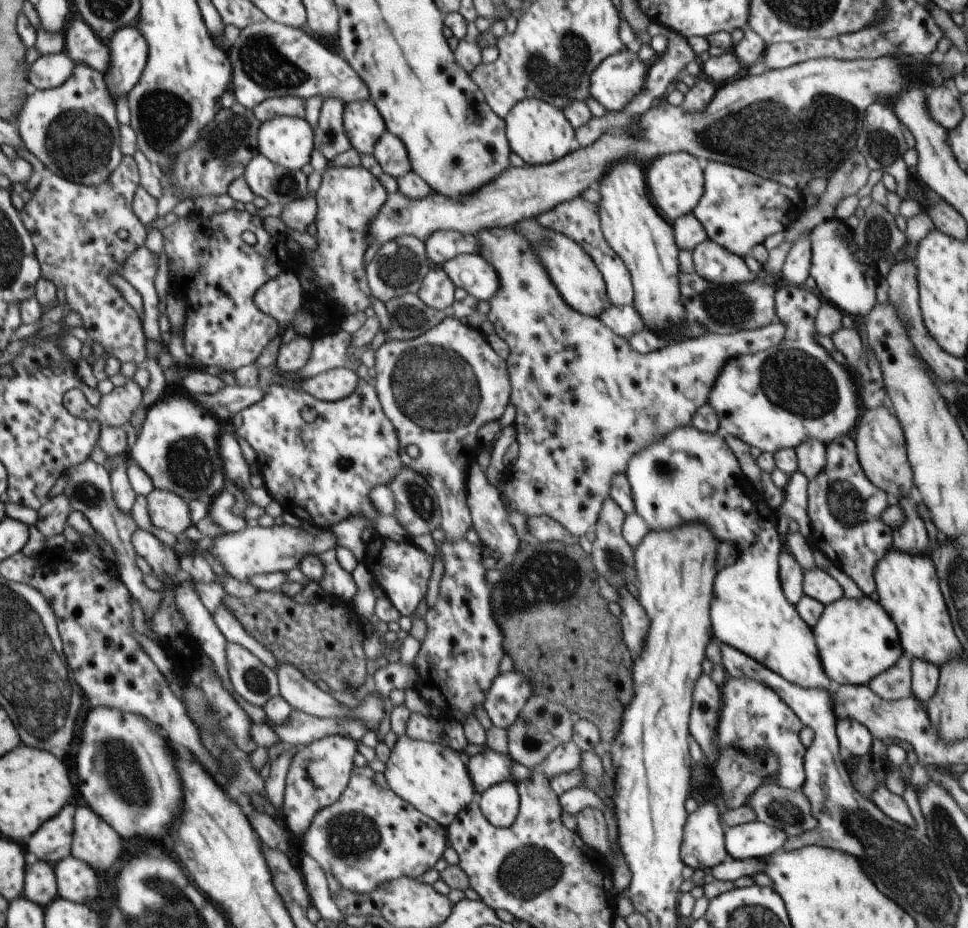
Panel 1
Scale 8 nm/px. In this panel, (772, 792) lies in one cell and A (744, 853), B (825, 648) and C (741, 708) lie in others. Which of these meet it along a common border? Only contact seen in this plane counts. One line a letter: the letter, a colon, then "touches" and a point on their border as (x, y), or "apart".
A: touches (773, 826)
B: apart
C: touches (783, 786)

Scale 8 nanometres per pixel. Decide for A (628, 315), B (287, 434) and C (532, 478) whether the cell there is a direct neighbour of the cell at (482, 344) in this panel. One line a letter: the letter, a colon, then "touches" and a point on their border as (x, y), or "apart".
A: apart
B: touches (390, 422)
C: touches (509, 380)

